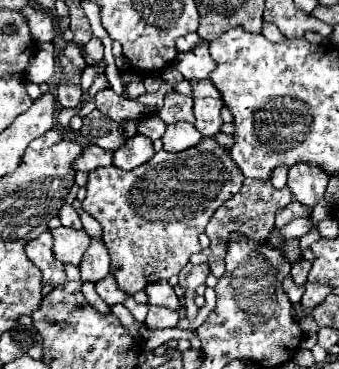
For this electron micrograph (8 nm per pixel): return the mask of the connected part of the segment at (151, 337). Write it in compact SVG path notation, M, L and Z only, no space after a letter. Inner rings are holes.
M115 305L115 307L111 307L111 311L121 321L121 325L131 333L135 343L139 343L145 351L151 351L151 349L167 343L170 339L190 340L197 336L195 330L182 330L178 327L173 327L173 329L149 329L143 323L139 323L125 305Z

